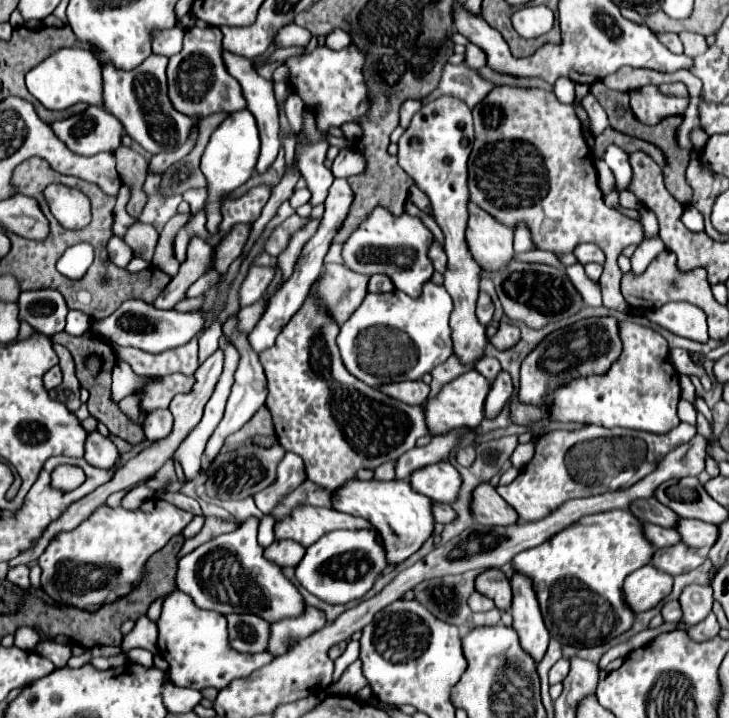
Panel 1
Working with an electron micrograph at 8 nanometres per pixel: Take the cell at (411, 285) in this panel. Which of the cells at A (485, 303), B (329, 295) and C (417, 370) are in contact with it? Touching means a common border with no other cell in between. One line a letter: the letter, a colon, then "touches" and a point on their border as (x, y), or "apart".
A: apart
B: touches (355, 270)
C: touches (409, 294)

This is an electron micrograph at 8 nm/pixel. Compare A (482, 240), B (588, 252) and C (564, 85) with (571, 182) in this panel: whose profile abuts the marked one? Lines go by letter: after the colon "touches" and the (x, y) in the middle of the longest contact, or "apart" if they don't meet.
A: touches (490, 214)
B: touches (595, 245)
C: touches (560, 100)

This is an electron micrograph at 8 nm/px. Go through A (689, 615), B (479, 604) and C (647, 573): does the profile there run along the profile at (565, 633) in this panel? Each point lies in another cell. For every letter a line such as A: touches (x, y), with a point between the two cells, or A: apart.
A: apart
B: apart
C: touches (623, 587)

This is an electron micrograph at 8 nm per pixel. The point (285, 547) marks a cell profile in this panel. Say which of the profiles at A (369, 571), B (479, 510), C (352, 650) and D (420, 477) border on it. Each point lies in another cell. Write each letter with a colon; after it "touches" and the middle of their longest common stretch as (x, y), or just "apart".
A: touches (300, 559)
B: apart
C: apart
D: apart

